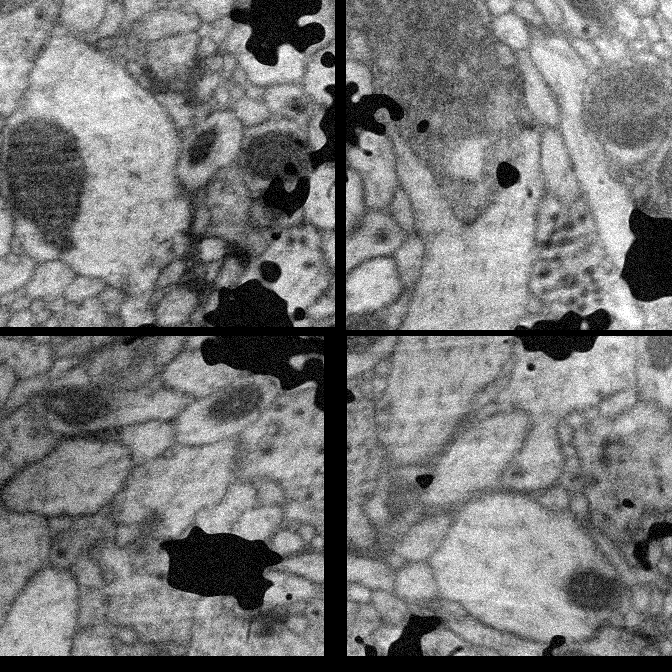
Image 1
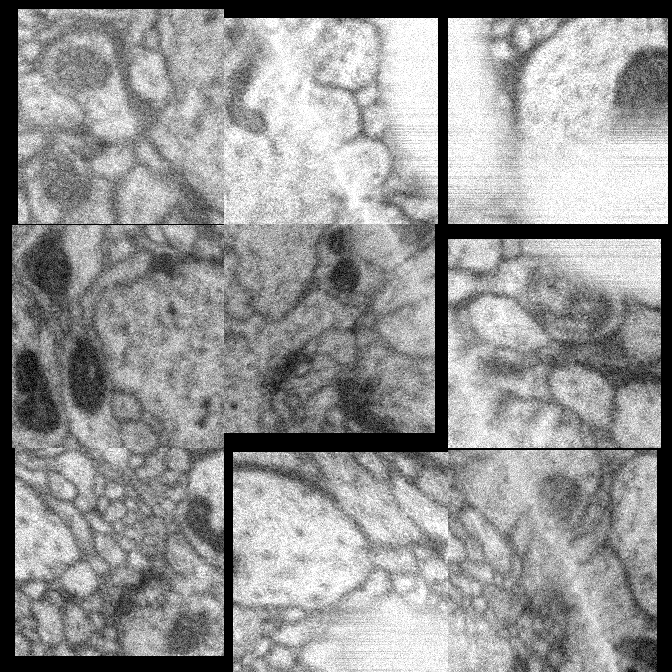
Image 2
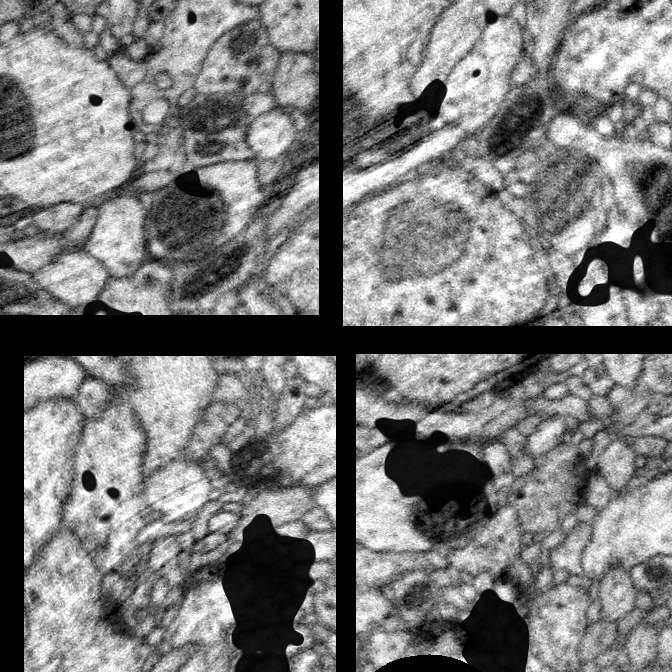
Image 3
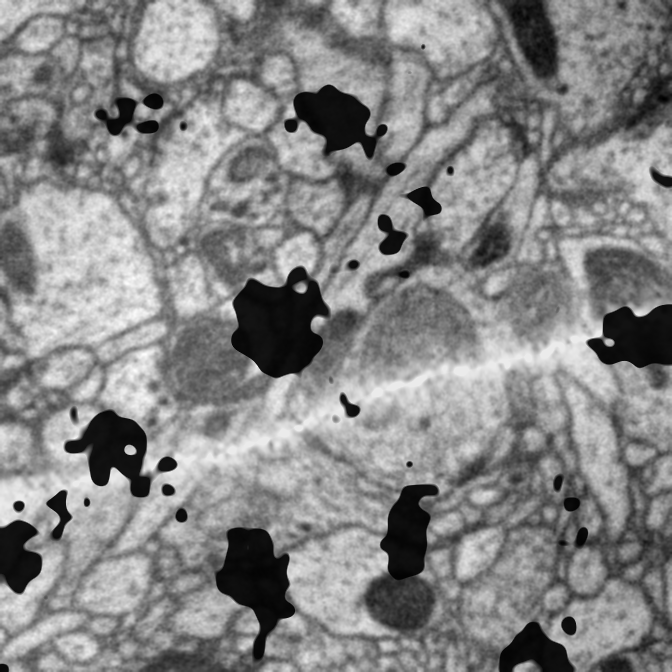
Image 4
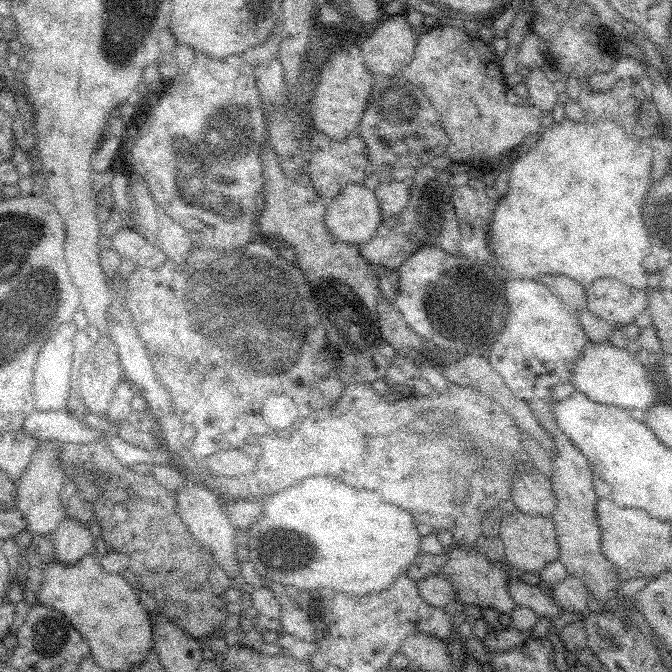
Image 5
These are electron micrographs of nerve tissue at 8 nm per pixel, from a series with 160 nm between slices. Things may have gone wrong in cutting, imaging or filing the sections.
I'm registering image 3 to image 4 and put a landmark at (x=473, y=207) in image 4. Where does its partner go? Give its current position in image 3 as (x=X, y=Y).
(x=481, y=108)

